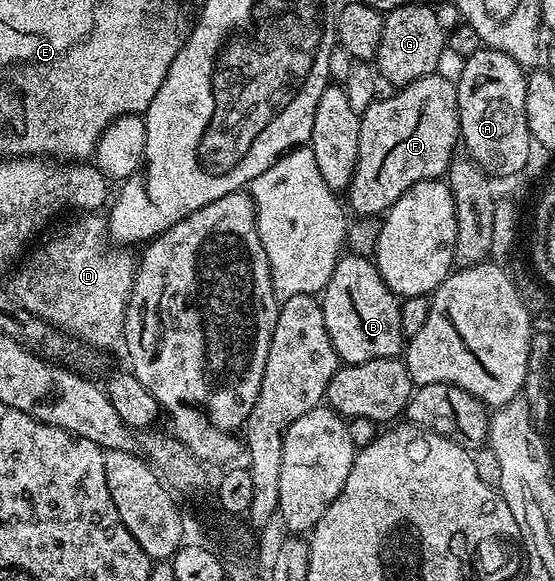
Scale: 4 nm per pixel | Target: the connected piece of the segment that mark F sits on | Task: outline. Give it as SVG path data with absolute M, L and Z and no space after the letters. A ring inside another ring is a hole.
M436 71L404 84L394 90L392 97L380 96L361 114L357 163L345 190L345 201L352 214L386 214L409 187L442 178L451 168L455 145L457 149L461 141L459 108L455 81L441 74Z

